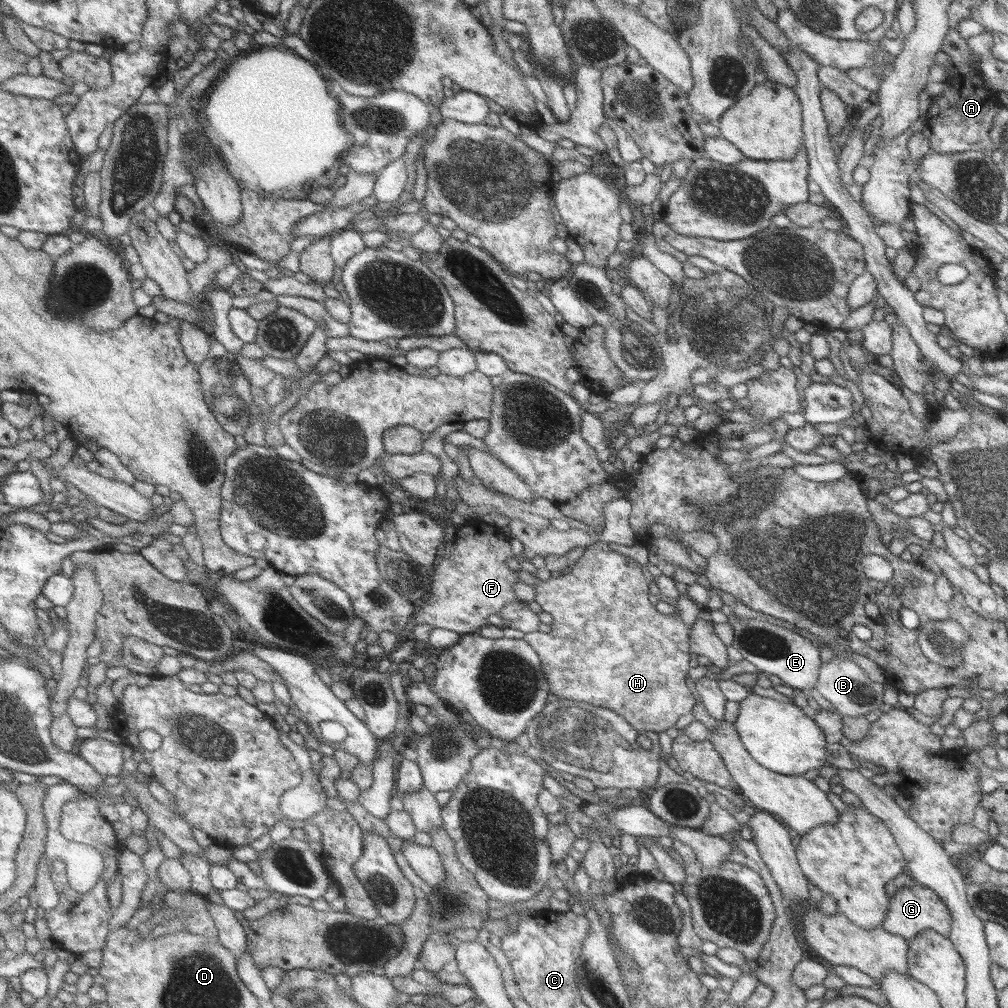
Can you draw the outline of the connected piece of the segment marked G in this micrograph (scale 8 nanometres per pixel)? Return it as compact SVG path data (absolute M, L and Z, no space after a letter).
M916 883L912 887L907 886L894 892L890 899L888 915L882 926L884 930L908 941L924 930L939 932L942 936L948 937L951 924L952 917L940 897L932 889Z

